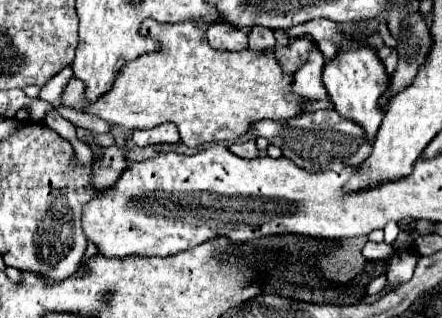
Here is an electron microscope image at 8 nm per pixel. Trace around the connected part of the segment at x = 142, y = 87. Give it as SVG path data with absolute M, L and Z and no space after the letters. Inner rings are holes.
M147 19L143 21L143 35L151 35L153 39L159 39L159 43L163 43L163 51L141 55L135 63L127 63L127 67L123 67L123 75L119 75L119 79L115 81L115 87L107 95L103 95L99 103L93 103L93 105L87 105L87 101L83 99L83 83L71 77L69 85L63 91L63 105L71 109L85 109L105 121L111 121L115 125L121 125L133 131L153 129L165 121L175 123L181 133L181 143L185 143L189 149L201 147L207 143L223 143L223 141L233 143L235 139L247 135L257 121L263 121L263 119L289 121L305 113L303 103L307 99L291 91L293 75L281 69L273 51L261 51L261 53L217 51L207 43L205 31L193 23L159 25L159 23L153 23L153 19Z

